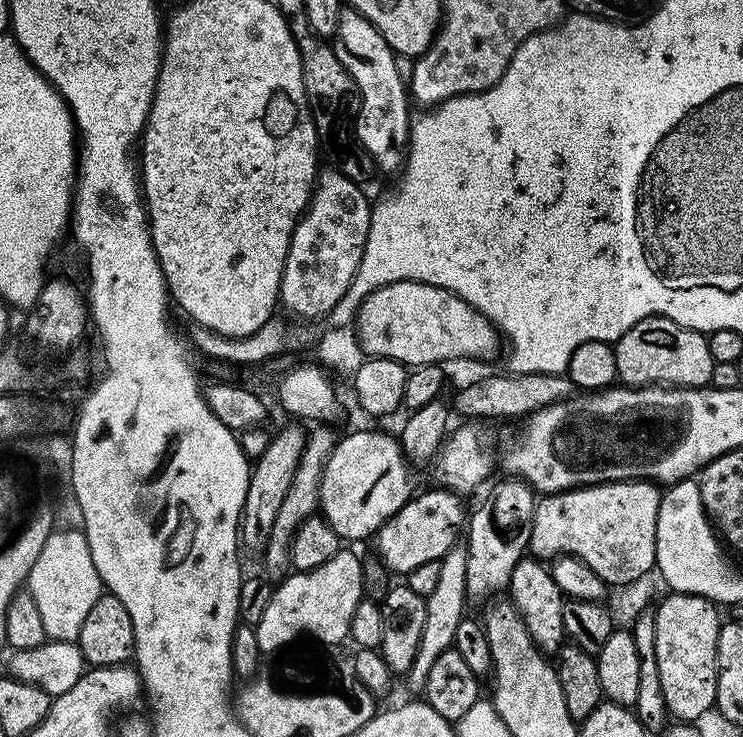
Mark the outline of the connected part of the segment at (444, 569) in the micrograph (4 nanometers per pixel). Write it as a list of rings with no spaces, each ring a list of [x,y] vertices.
[[[455,546],[439,561],[440,575],[432,594],[426,597],[426,623],[423,626],[422,639],[411,668],[405,673],[404,680],[412,694],[421,693],[426,686],[429,672],[438,656],[451,649],[454,633],[459,622],[464,619],[464,606],[468,604],[466,595],[466,564],[468,554],[465,547]]]

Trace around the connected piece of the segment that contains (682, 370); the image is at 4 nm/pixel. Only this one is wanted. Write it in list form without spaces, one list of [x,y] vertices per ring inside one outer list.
[[[651,316],[638,322],[615,341],[616,374],[619,383],[633,388],[650,384],[703,388],[710,385],[714,359],[709,337],[702,332],[682,326],[669,316]]]

